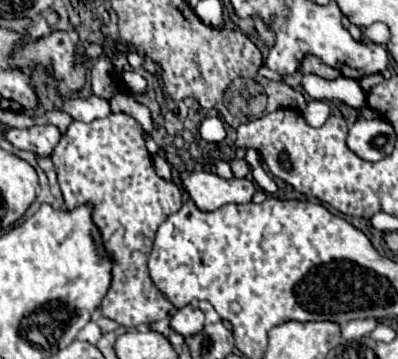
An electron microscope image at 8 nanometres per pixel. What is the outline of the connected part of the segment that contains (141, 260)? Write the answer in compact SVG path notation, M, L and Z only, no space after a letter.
M111 113L111 115L107 115L103 119L95 119L91 123L73 121L69 125L67 133L61 135L61 141L53 149L51 161L57 169L57 183L63 193L65 209L71 211L85 203L93 205L93 215L91 215L93 223L97 225L97 229L101 233L101 243L113 263L113 269L111 269L113 279L111 279L111 287L109 287L107 295L103 297L101 315L111 321L117 321L123 327L137 327L141 323L151 325L155 321L165 319L173 305L159 293L159 289L155 289L155 285L149 277L147 259L149 259L149 253L153 247L157 227L171 213L177 213L183 203L181 203L179 187L171 181L157 177L157 173L151 165L151 155L141 137L141 125L125 113Z

